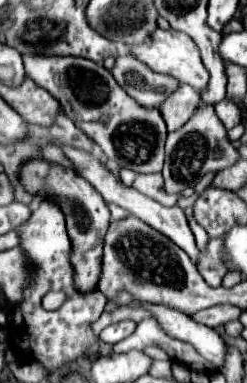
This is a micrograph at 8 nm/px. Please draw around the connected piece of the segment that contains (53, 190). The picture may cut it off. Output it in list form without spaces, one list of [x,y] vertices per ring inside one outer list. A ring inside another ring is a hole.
[[[46,161],[26,163],[20,171],[20,179],[30,193],[50,197],[60,205],[60,209],[66,217],[68,235],[72,239],[70,263],[74,269],[76,291],[94,291],[98,287],[98,279],[100,279],[100,259],[102,259],[104,235],[110,225],[110,211],[108,211],[106,201],[86,179],[82,179],[80,175],[76,175],[70,169],[64,169],[60,165],[52,165]]]

